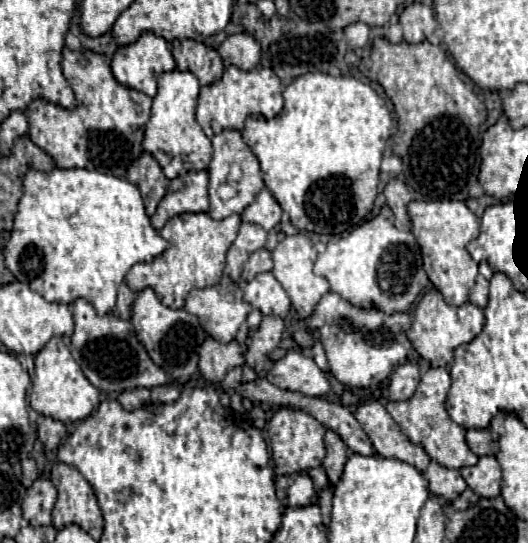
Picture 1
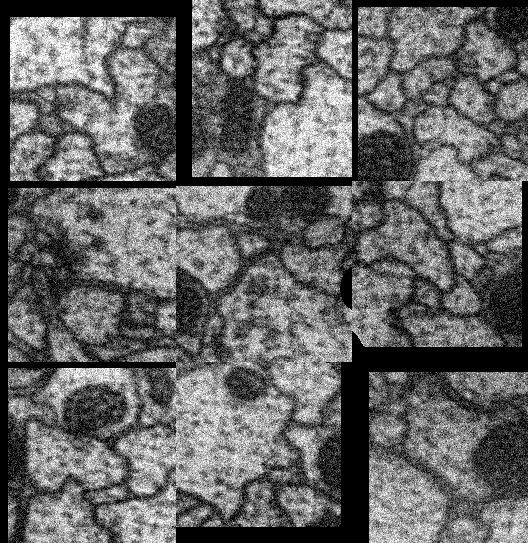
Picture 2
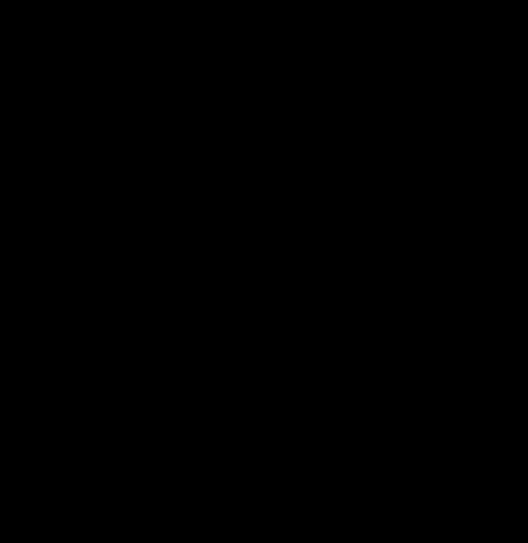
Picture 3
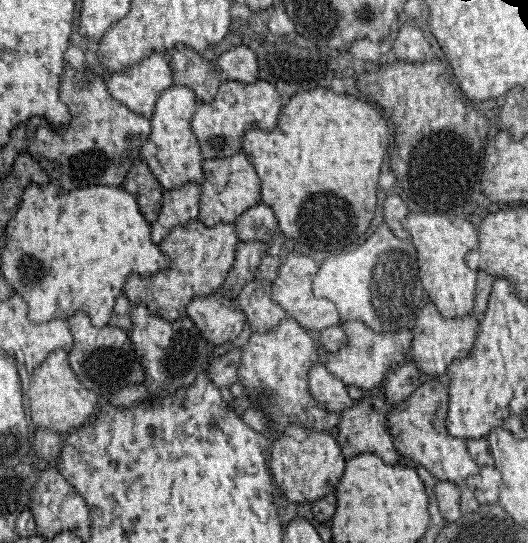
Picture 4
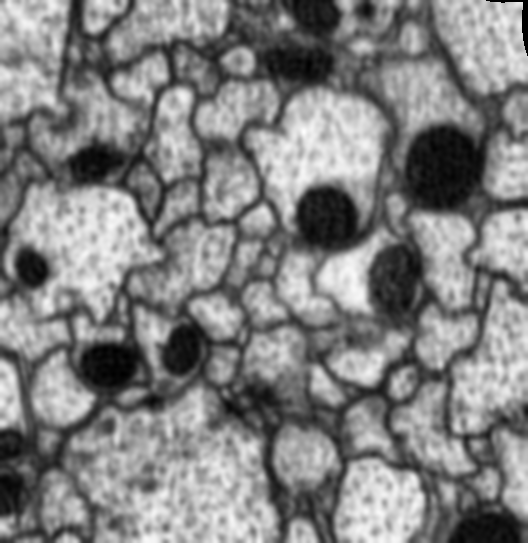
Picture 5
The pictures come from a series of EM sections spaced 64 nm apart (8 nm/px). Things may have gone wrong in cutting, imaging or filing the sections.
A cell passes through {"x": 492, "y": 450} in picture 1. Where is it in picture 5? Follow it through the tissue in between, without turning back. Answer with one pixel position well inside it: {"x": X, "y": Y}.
{"x": 480, "y": 448}

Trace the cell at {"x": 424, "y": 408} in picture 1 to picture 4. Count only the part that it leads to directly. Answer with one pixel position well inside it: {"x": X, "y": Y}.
{"x": 418, "y": 425}

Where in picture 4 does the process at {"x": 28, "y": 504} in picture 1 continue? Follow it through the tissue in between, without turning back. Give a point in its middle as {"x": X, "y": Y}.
{"x": 26, "y": 527}

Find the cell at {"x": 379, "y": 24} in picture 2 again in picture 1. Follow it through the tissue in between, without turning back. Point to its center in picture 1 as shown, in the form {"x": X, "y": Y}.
{"x": 189, "y": 193}

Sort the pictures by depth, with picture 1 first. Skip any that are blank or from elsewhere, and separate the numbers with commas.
1, 2, 5, 4

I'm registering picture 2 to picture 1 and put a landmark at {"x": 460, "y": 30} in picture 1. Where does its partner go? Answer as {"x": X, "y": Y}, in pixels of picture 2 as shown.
{"x": 387, "y": 474}

